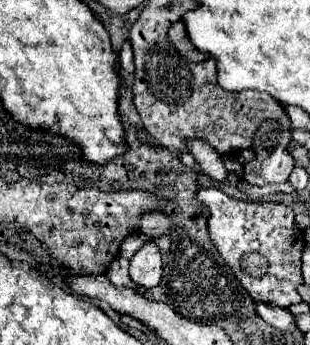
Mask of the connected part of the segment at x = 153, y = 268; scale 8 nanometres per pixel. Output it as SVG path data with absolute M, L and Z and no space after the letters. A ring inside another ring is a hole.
M149 239L131 259L129 277L145 289L155 287L161 281L161 249L153 239Z

